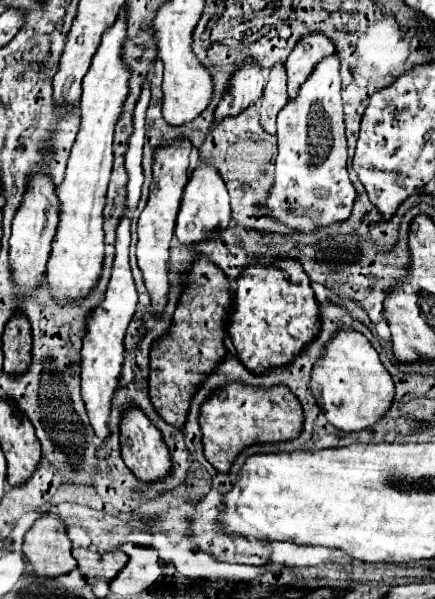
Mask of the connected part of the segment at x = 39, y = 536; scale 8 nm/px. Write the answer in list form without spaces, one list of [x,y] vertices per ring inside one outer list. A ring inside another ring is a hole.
[[[51,513],[41,515],[25,533],[23,553],[37,575],[59,577],[77,567],[71,557],[71,541],[65,533],[65,523]]]

